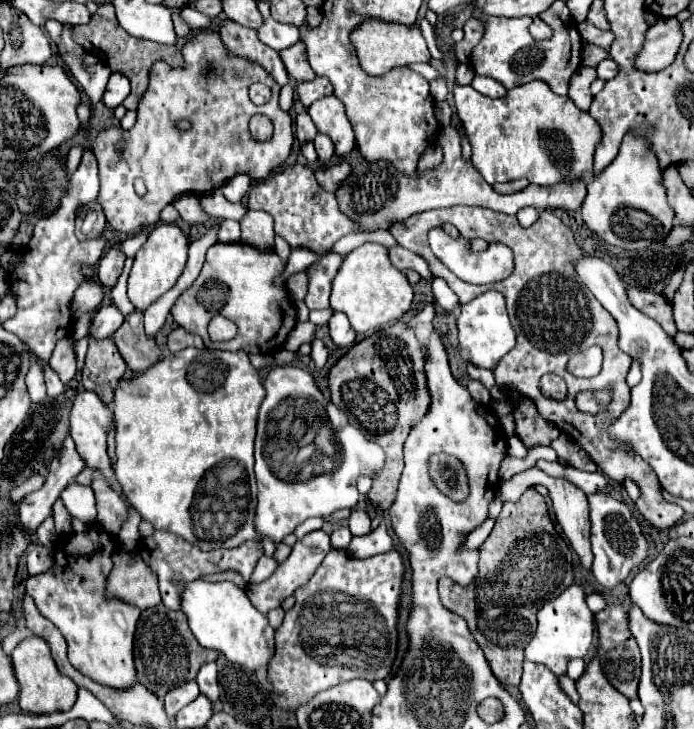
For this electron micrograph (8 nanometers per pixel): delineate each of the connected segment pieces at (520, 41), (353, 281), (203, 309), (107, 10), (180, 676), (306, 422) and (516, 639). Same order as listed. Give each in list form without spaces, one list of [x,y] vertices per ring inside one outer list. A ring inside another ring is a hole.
[[[562,1],[552,3],[550,9],[540,13],[540,19],[546,21],[554,29],[554,37],[548,41],[536,41],[528,33],[528,25],[532,23],[532,17],[520,17],[520,19],[506,19],[506,17],[492,17],[482,15],[482,11],[472,11],[474,19],[480,19],[484,23],[484,37],[480,43],[472,49],[470,65],[476,75],[486,75],[496,81],[500,81],[506,89],[514,89],[518,85],[524,85],[528,81],[540,79],[548,83],[548,87],[556,95],[566,95],[570,75],[580,67],[580,51],[582,51],[582,39],[576,29],[574,21],[562,21],[560,15],[566,13],[566,7]]]
[[[364,243],[344,255],[344,263],[332,279],[330,309],[348,315],[356,333],[376,333],[388,325],[400,321],[412,303],[412,287],[402,271],[398,271],[390,259],[386,247],[378,243]]]
[[[214,243],[208,253],[206,253],[206,261],[204,267],[196,279],[196,283],[192,283],[192,287],[188,287],[178,301],[172,307],[172,317],[174,321],[184,327],[188,333],[200,335],[204,339],[204,345],[208,349],[228,349],[228,351],[246,351],[246,353],[272,353],[278,347],[282,347],[282,343],[286,341],[288,333],[292,331],[292,327],[296,325],[296,309],[290,303],[288,295],[286,295],[286,287],[276,287],[274,285],[274,277],[282,273],[284,269],[284,261],[276,255],[276,253],[260,253],[244,243]],[[214,315],[224,315],[230,321],[234,321],[238,325],[238,335],[226,343],[214,343],[208,337],[208,323]]]
[[[112,3],[98,5],[98,11],[90,17],[90,21],[86,25],[78,25],[74,29],[74,39],[84,47],[86,53],[98,57],[112,71],[118,71],[118,73],[122,73],[122,75],[126,75],[130,79],[132,91],[130,91],[130,95],[122,103],[126,109],[136,109],[136,105],[138,105],[138,101],[140,101],[140,97],[142,97],[142,93],[146,91],[146,85],[148,85],[148,71],[150,71],[150,67],[152,67],[152,63],[156,59],[164,59],[166,63],[170,63],[174,67],[180,67],[180,61],[182,61],[182,55],[180,55],[178,45],[152,43],[148,39],[136,39],[136,37],[128,35],[120,27],[120,23],[116,21],[114,5]]]
[[[164,605],[150,607],[148,611],[142,611],[136,637],[134,637],[134,663],[136,663],[136,677],[138,681],[148,687],[154,695],[164,697],[170,689],[176,689],[178,685],[184,685],[192,681],[198,673],[198,669],[204,663],[216,661],[218,651],[204,649],[194,639],[186,615],[180,611],[172,611]]]
[[[276,365],[270,369],[264,381],[266,399],[258,415],[258,435],[256,435],[256,479],[258,479],[258,509],[256,509],[256,529],[262,535],[282,541],[294,531],[296,525],[308,517],[328,517],[338,509],[354,507],[358,503],[356,479],[360,475],[376,475],[384,465],[384,451],[368,441],[356,427],[348,423],[344,413],[340,413],[328,397],[314,385],[312,373],[296,365]]]
[[[528,487],[516,503],[504,503],[490,537],[478,551],[480,573],[474,581],[478,597],[472,599],[472,585],[440,585],[440,601],[444,607],[468,621],[468,627],[482,647],[496,679],[502,685],[518,687],[522,677],[524,647],[536,631],[538,609],[546,601],[560,595],[574,581],[572,553],[554,529],[546,499],[534,487]]]

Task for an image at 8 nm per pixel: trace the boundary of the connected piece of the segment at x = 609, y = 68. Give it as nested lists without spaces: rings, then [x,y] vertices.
[[[604,59],[602,63],[598,63],[596,73],[598,73],[600,79],[608,81],[608,79],[612,79],[612,77],[618,73],[618,65],[616,65],[616,61],[612,61],[612,59]]]

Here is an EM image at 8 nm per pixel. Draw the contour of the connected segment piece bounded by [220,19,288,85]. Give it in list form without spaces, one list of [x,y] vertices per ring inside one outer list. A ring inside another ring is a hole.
[[[224,19],[220,25],[220,35],[230,51],[234,51],[240,57],[244,55],[250,61],[260,63],[278,81],[278,85],[288,83],[288,71],[284,71],[280,53],[272,51],[272,47],[268,47],[266,43],[260,43],[260,37],[254,29],[240,27],[238,23]]]

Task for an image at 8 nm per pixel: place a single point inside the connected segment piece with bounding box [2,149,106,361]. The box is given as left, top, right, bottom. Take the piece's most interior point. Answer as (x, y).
(44, 281)

